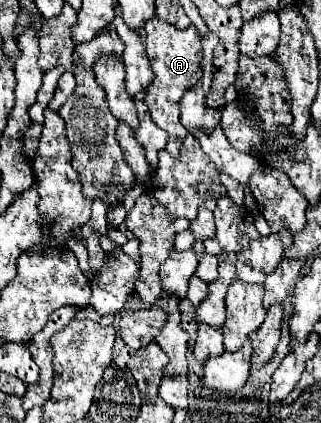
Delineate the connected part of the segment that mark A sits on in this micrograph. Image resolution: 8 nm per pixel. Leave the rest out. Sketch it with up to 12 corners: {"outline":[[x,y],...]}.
{"outline":[[144,25],[152,121],[176,157],[188,131],[180,99],[200,77],[196,27]]}

